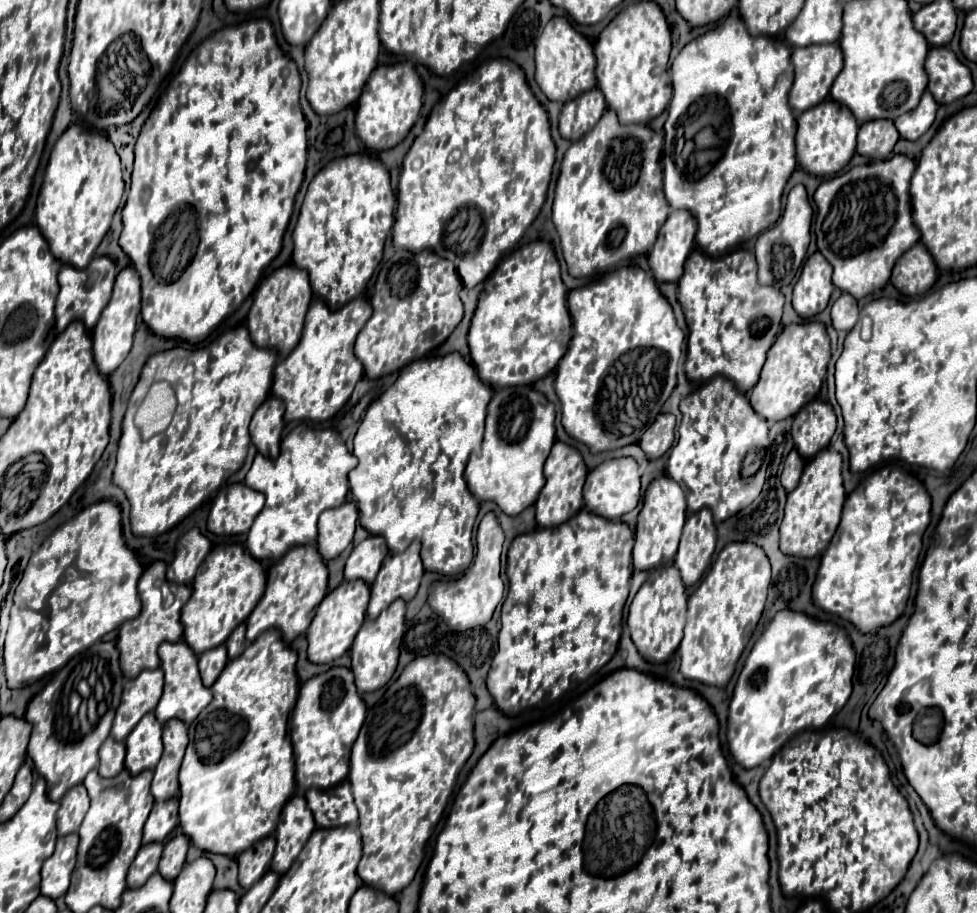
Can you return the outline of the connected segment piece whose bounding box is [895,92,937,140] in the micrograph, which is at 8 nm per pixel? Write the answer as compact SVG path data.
M925 92L919 106L913 112L905 112L905 116L899 116L895 120L895 126L901 138L917 140L919 136L923 136L929 130L929 126L933 124L935 112L937 112L937 102L933 100L931 92Z

